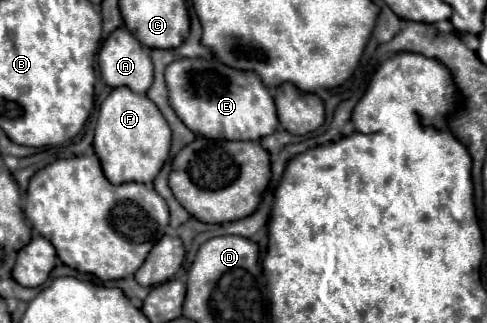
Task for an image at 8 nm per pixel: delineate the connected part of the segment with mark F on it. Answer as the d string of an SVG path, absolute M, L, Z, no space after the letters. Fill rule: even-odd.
M128 87L112 89L100 105L98 125L94 131L94 153L100 159L106 179L114 185L138 181L152 183L170 153L170 127L158 107L146 97L136 95Z

